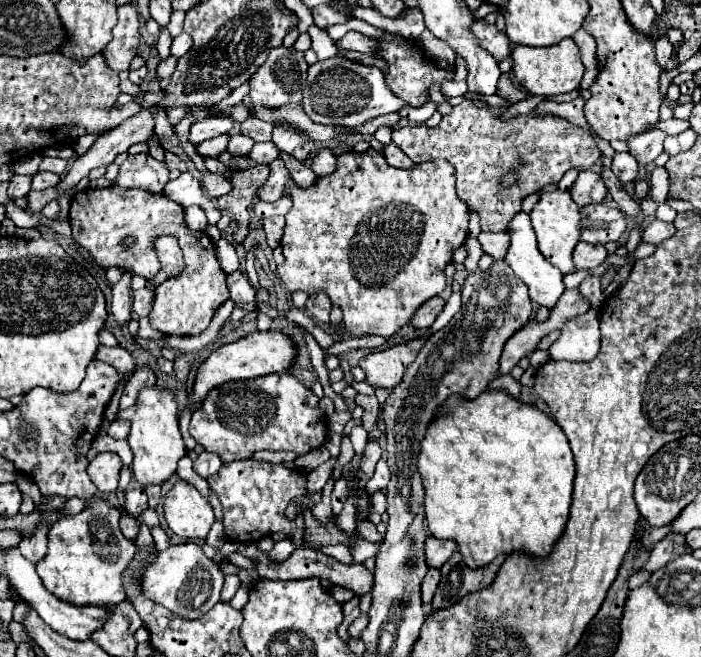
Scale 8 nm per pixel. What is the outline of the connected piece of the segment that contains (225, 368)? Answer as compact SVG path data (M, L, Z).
M277 329L249 333L235 343L219 347L217 351L213 351L207 357L207 361L197 371L197 379L195 379L195 387L193 387L193 399L197 403L201 403L207 397L209 389L213 389L221 383L233 381L233 379L251 379L251 377L259 377L259 375L287 371L293 367L295 357L297 357L297 349L295 349L295 343L289 335L285 335Z

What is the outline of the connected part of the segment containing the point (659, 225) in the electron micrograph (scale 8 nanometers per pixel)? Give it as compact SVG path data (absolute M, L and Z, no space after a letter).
M653 221L645 231L643 231L643 241L645 243L655 243L659 245L661 241L669 239L675 235L675 227L673 223L665 223L665 221Z

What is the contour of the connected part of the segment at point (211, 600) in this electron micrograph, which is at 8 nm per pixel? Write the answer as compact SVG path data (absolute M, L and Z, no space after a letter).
M181 543L181 545L171 545L163 551L157 551L155 555L155 561L145 569L145 575L143 575L143 583L141 583L141 591L147 599L167 607L169 611L173 613L179 613L187 619L197 619L201 615L205 615L209 609L213 609L215 603L219 603L219 593L221 593L221 587L223 587L223 573L219 571L219 563L213 563L205 553L203 549L197 545L197 543Z

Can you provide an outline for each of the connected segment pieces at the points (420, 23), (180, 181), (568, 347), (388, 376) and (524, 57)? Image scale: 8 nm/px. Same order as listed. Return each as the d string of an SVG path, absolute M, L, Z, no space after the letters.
M357 6L351 10L355 18L392 34L399 34L405 39L416 40L426 28L423 15L418 9L405 8L403 15L394 19L383 16L374 8Z
M181 173L177 179L169 181L165 185L165 191L163 191L171 201L179 203L183 209L191 207L191 205L199 205L205 215L209 225L215 225L219 219L221 219L221 211L215 207L215 203L203 193L203 187L201 187L201 179L191 175L191 173Z
M591 309L585 315L577 315L563 325L559 339L549 347L551 359L589 361L599 353L601 329L599 313Z
M427 337L411 339L401 345L393 345L389 349L371 353L359 361L359 367L367 371L367 383L373 387L385 387L393 389L401 383L401 377L411 361L415 361L421 345L427 341Z
M563 39L555 47L513 47L513 75L521 87L531 95L559 95L579 89L585 65L581 63L581 51L573 39Z

